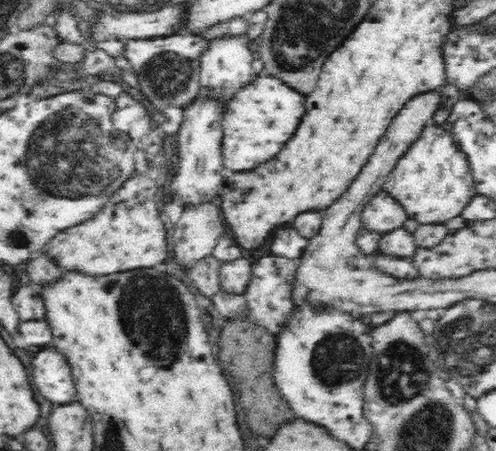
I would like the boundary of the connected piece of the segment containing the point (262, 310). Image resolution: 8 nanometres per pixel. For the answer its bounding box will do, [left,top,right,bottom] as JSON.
[244,254,298,334]

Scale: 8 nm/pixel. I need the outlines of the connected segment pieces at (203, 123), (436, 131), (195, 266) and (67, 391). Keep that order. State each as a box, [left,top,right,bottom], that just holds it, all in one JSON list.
[[171,86,224,208],[383,122,477,224],[186,254,221,297],[32,350,76,404]]

